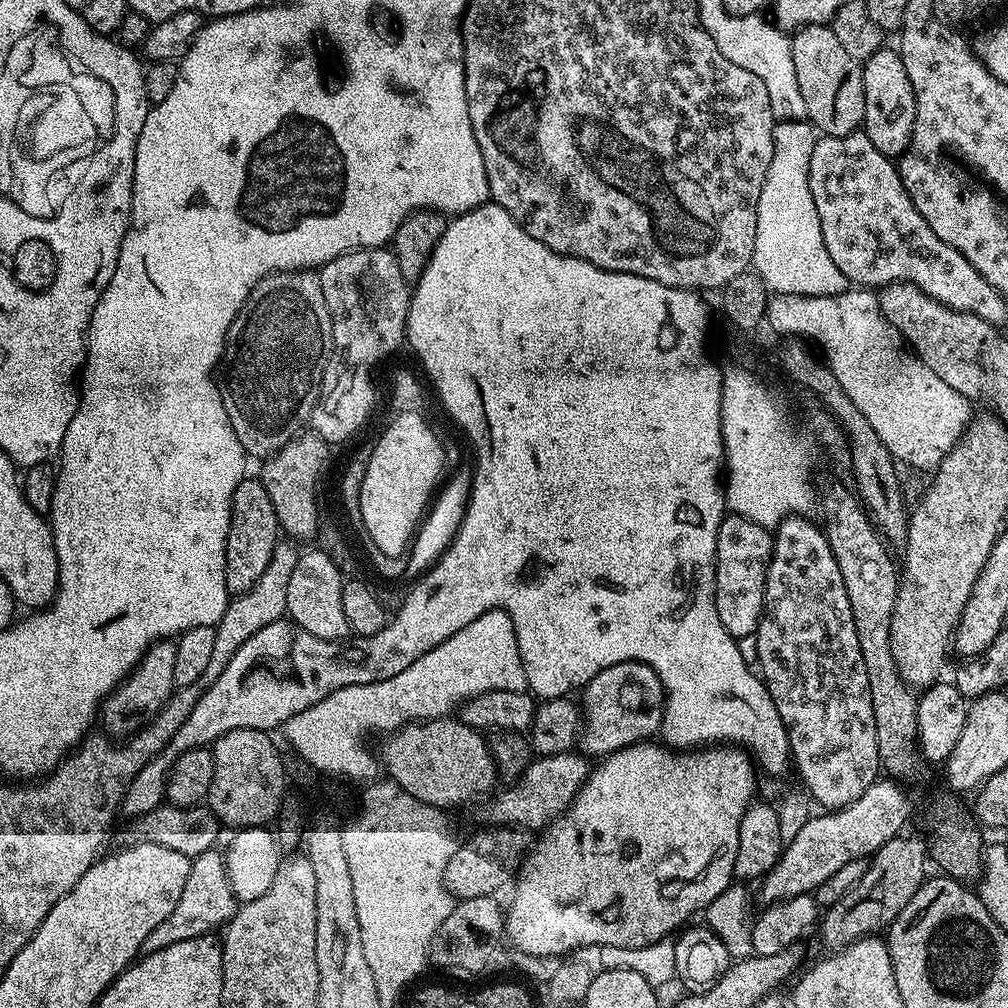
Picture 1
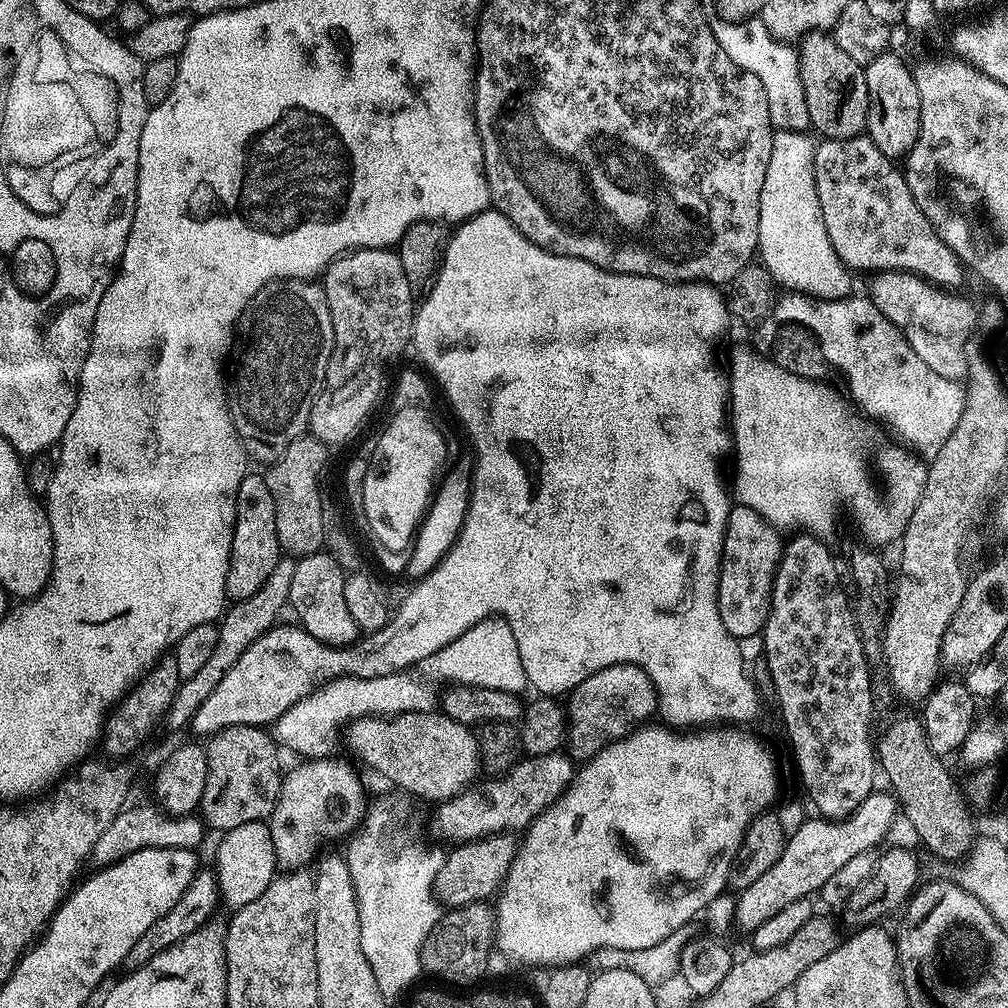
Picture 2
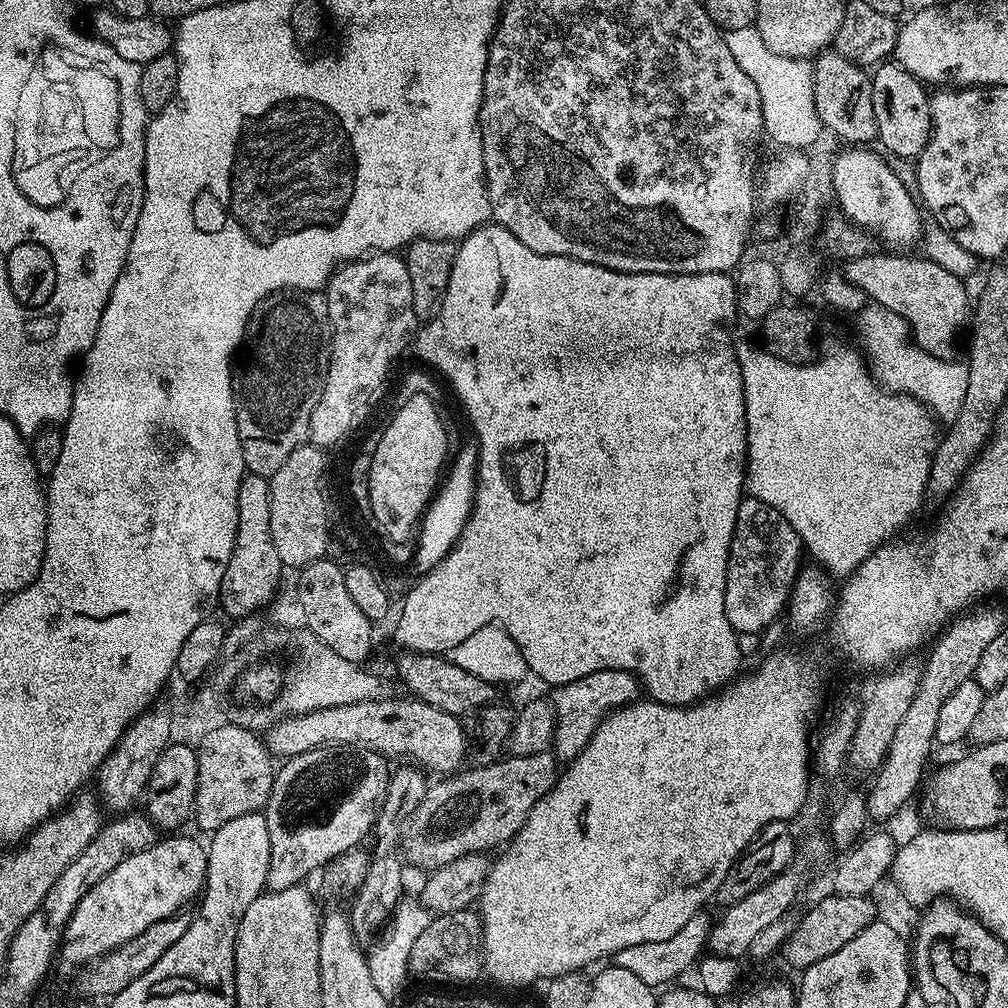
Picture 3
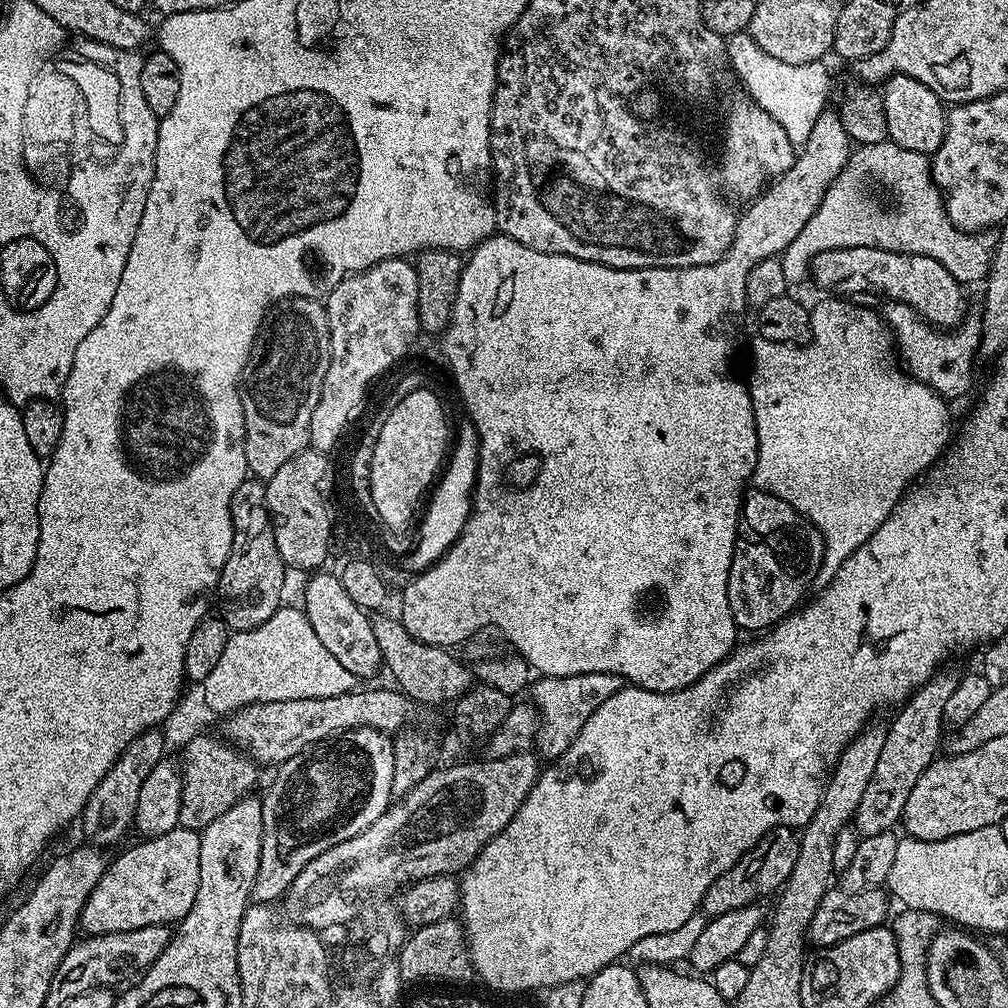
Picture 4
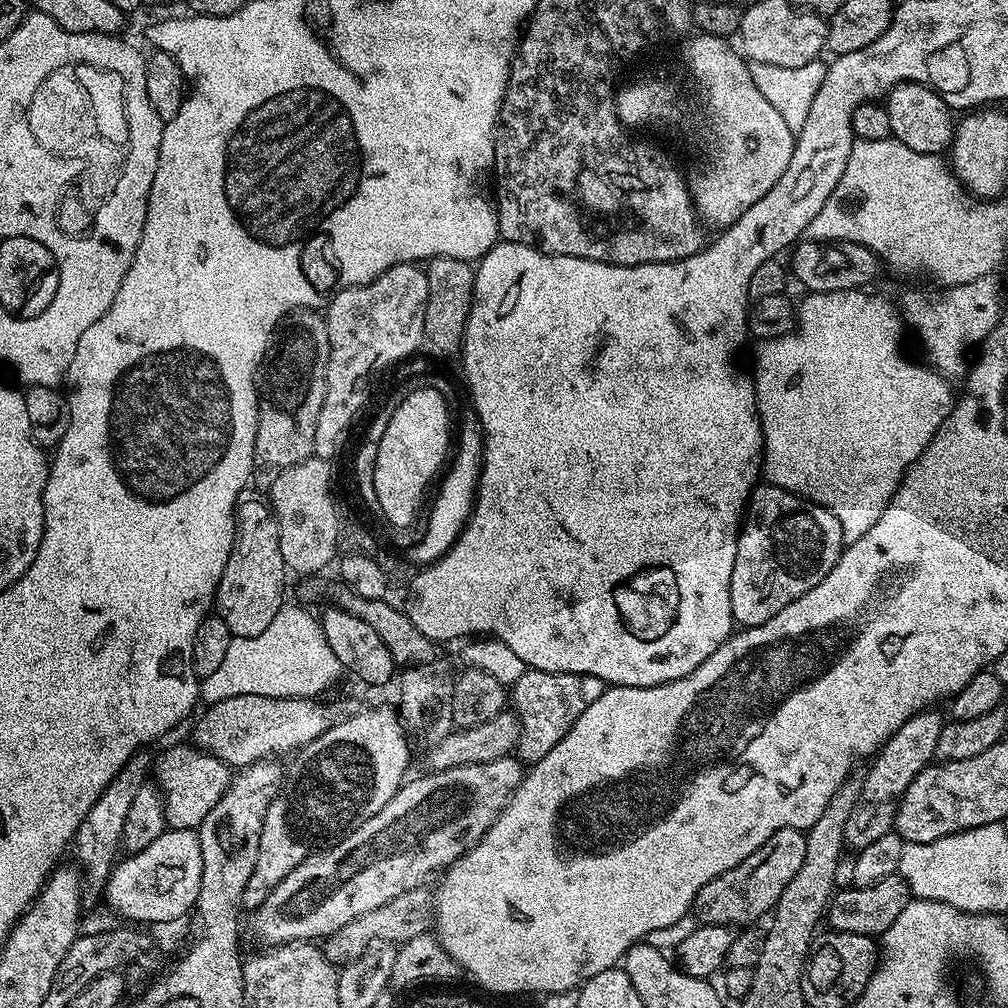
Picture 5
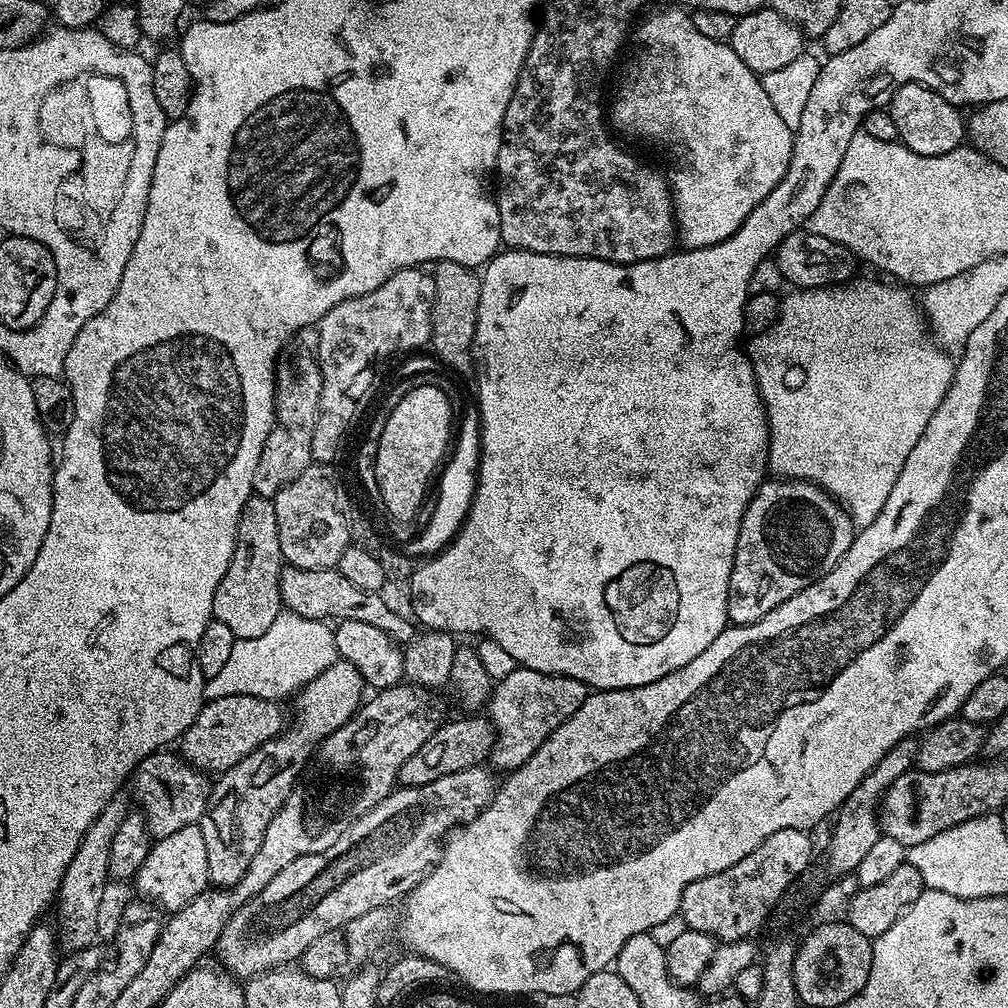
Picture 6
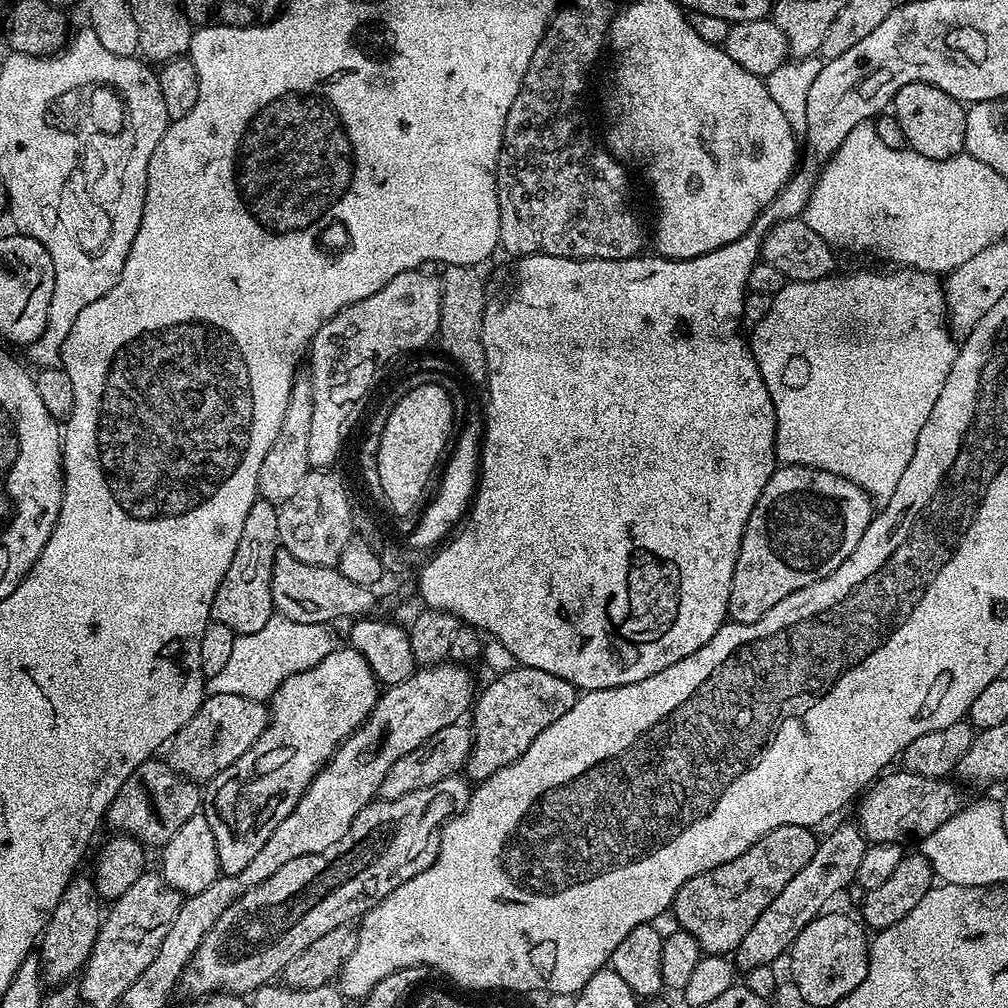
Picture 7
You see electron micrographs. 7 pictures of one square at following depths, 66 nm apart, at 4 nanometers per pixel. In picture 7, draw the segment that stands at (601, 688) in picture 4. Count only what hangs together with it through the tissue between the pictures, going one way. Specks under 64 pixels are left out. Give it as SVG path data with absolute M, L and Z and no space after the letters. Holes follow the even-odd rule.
M517 666L492 678L485 688L483 685L479 689L474 700L474 707L470 712L470 727L474 739L468 760L464 764L467 779L479 782L490 778L490 774L502 770L502 766L510 766L510 762L514 762L519 756L526 754L526 750L530 750L530 742L534 742L534 738L538 738L538 734L542 734L542 730L546 730L546 726L558 722L558 718L562 718L562 714L566 714L566 710L570 710L570 706L574 706L577 695L578 690L573 684L554 674L546 674L546 670Z

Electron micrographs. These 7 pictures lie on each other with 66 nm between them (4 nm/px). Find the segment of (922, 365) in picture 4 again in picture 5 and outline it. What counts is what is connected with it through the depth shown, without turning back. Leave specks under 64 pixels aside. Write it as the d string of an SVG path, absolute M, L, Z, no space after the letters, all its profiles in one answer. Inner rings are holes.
M995 275L982 276L972 282L945 287L940 290L944 292L936 292L933 296L928 292L904 292L898 299L903 323L916 331L928 355L927 363L949 381L960 382L967 377L970 353L983 343L1000 319L1000 284L996 279Z

